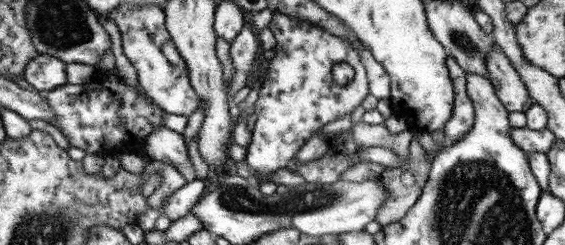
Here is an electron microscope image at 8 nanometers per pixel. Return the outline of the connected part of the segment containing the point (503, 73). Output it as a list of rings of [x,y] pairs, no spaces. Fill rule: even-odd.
[[[499,48],[487,53],[485,69],[495,87],[495,95],[509,112],[527,113],[534,101],[528,94],[524,81],[512,66],[507,55]]]

